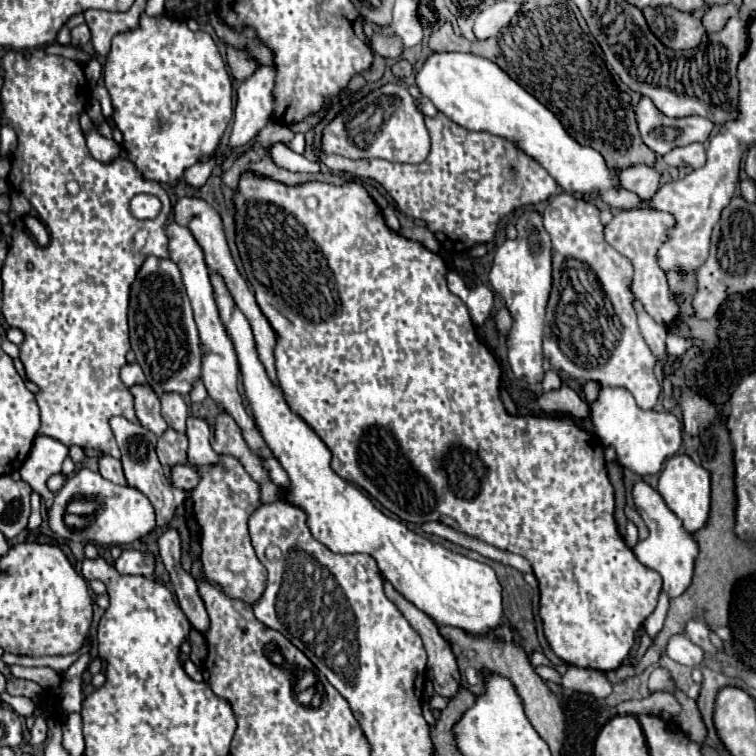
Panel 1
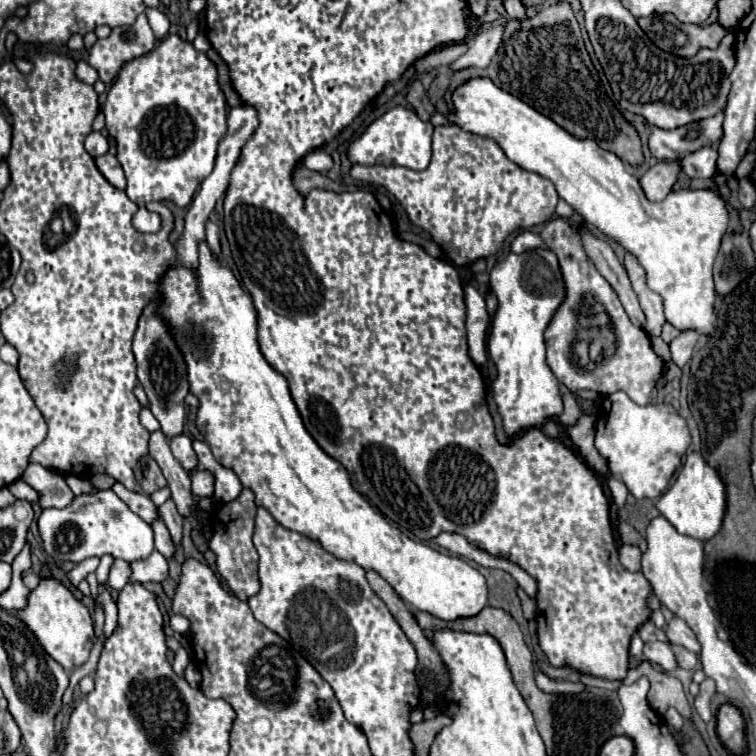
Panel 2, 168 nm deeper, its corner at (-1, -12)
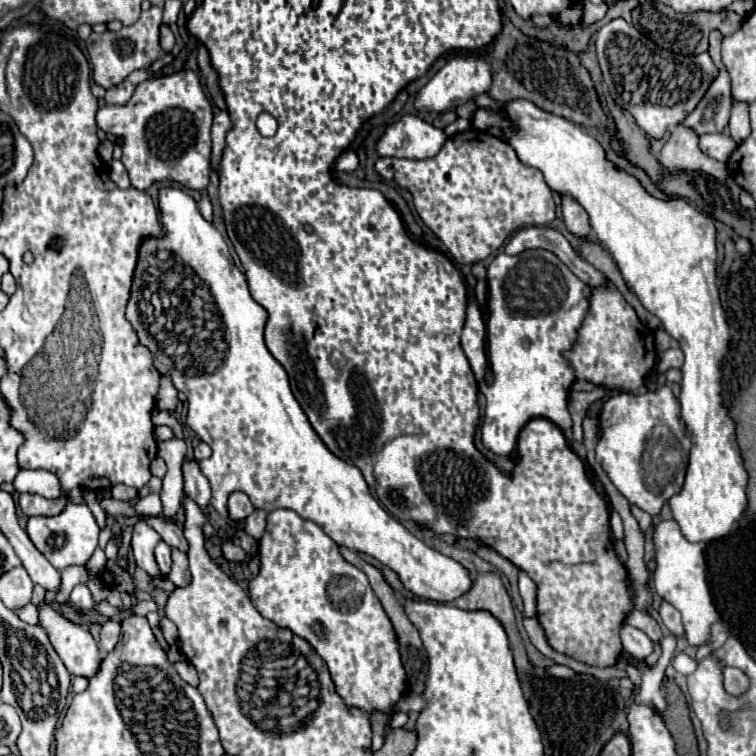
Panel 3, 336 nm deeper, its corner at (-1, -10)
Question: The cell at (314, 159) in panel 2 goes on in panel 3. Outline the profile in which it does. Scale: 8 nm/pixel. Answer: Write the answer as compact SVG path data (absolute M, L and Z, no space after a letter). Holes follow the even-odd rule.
M343 152L337 160L333 170L343 170L343 172L353 172L357 168L357 156L355 152Z

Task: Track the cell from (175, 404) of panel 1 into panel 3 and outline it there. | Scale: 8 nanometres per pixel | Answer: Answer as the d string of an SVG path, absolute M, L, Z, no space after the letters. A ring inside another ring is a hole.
M183 460L183 478L185 478L185 494L193 498L205 512L209 498L211 498L211 488L209 480L203 476L197 460Z

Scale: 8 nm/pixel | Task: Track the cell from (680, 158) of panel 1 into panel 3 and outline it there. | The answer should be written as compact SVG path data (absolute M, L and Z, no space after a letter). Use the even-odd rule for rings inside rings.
M705 134L699 138L699 148L703 154L719 162L727 162L729 156L735 152L737 144L731 140L731 136L725 134Z

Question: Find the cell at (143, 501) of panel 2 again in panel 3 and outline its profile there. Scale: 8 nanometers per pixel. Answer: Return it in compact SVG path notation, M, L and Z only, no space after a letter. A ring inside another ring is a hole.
M145 516L145 522L159 532L159 536L163 538L163 542L167 542L173 548L179 548L183 552L187 552L187 540L183 538L183 530L177 528L173 522L167 522L163 516Z

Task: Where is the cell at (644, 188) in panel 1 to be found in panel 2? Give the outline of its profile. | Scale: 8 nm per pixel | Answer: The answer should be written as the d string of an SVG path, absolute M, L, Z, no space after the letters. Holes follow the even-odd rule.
M663 160L663 162L657 162L655 166L651 166L643 178L639 180L643 190L645 190L645 196L649 200L663 200L669 192L671 192L671 186L677 182L677 176L681 172L681 160Z

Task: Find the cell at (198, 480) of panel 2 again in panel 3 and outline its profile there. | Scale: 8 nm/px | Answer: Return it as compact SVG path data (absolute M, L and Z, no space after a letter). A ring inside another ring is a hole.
M163 188L159 192L159 210L165 236L159 240L149 238L139 250L139 264L135 268L133 290L127 304L127 320L135 326L141 342L151 350L153 360L171 374L175 388L187 394L187 426L191 426L213 450L211 458L199 462L201 472L211 484L211 506L221 516L225 516L227 496L235 490L241 490L251 498L255 508L265 512L275 508L289 508L301 518L319 524L337 546L373 556L381 564L389 566L399 576L403 586L417 598L431 602L453 602L467 594L473 586L469 570L457 560L415 538L399 520L387 514L371 496L361 470L331 454L315 434L291 392L287 372L271 356L263 342L267 310L251 298L247 280L235 266L223 236L211 222L203 220L195 200L179 188ZM147 276L151 276L157 284L155 302L159 302L159 306L155 306L155 320L143 324L139 292Z

